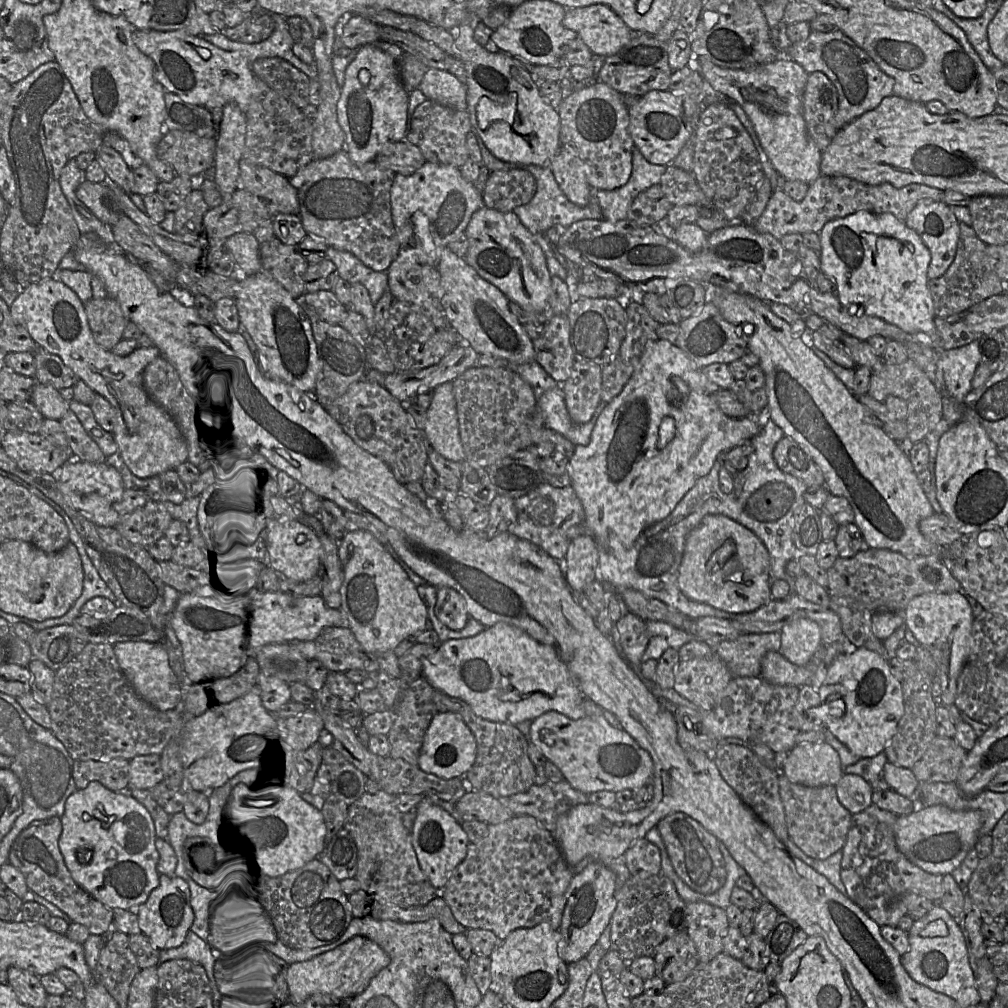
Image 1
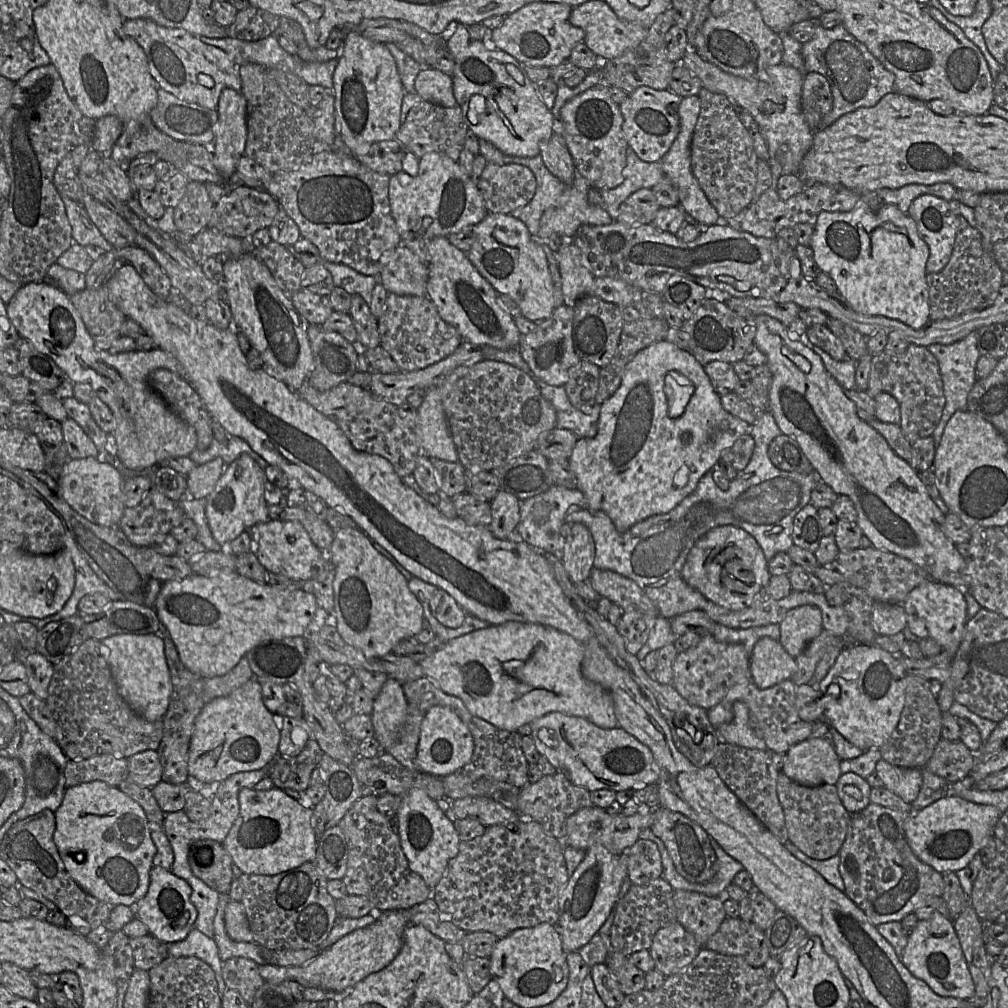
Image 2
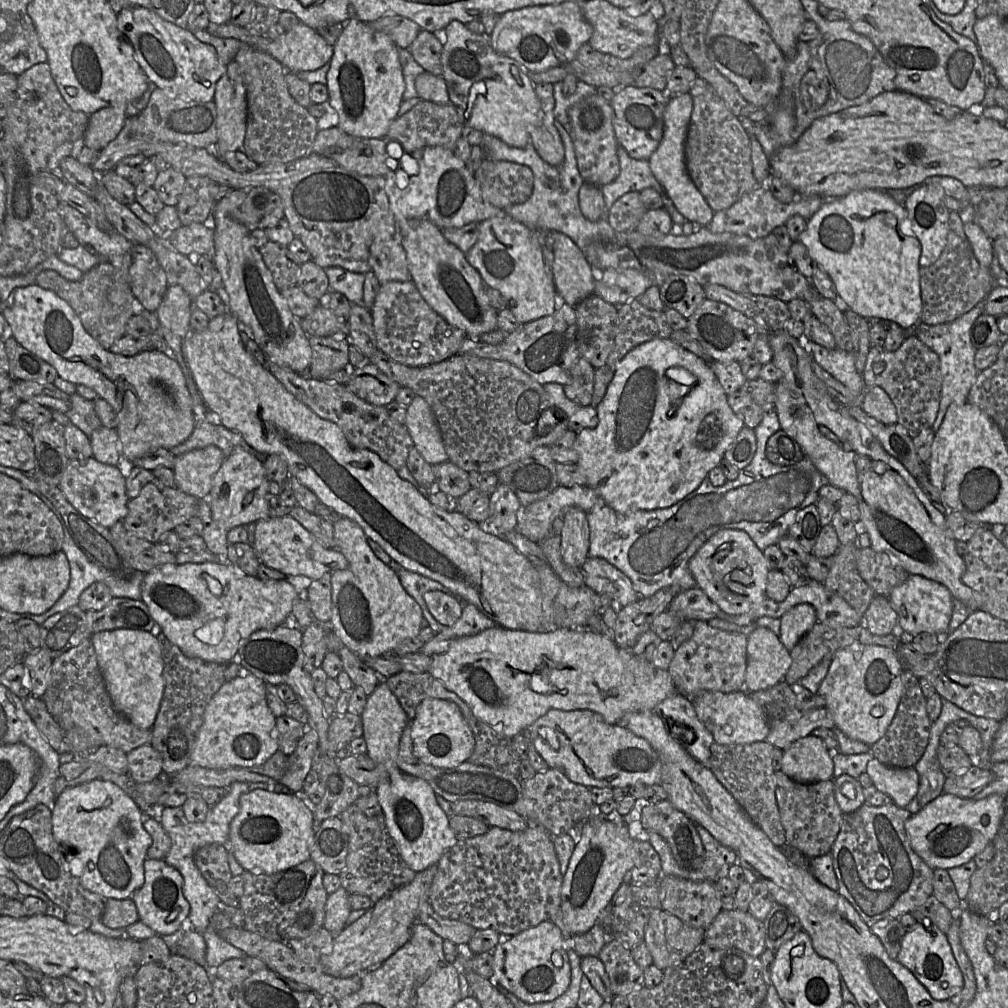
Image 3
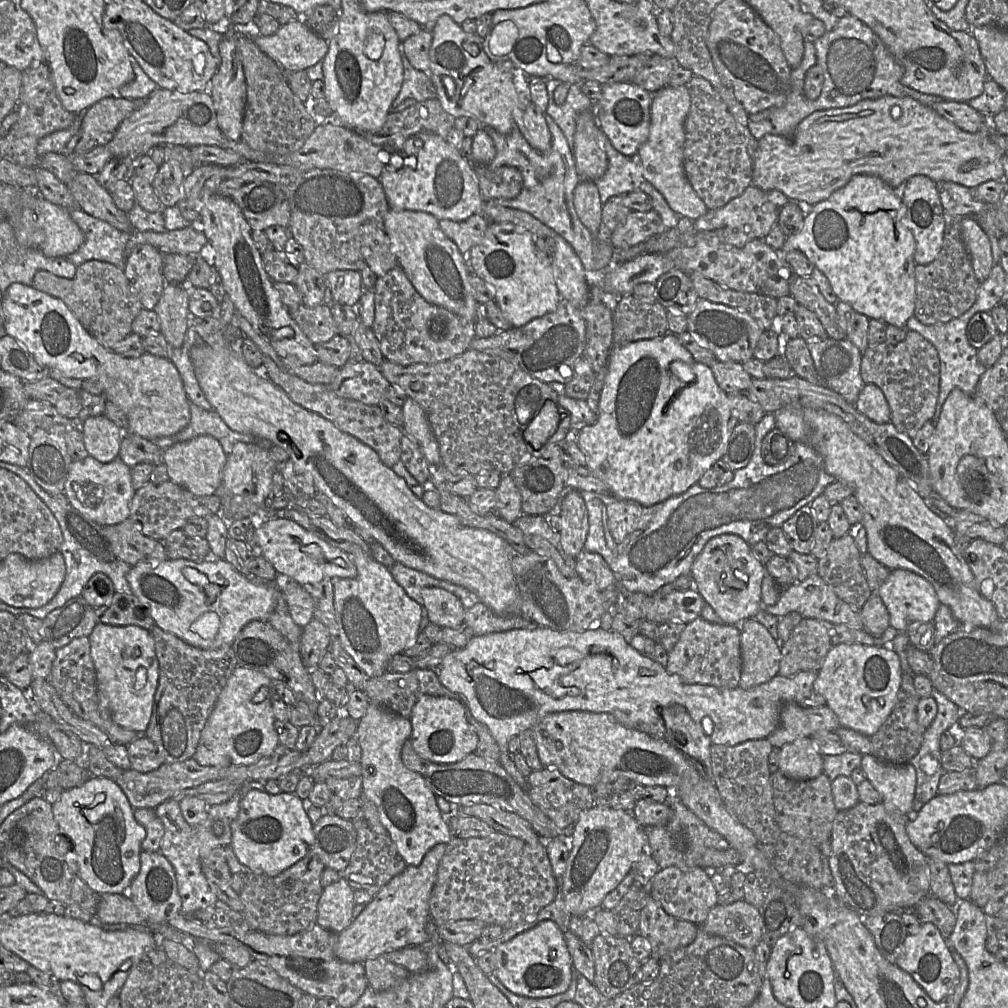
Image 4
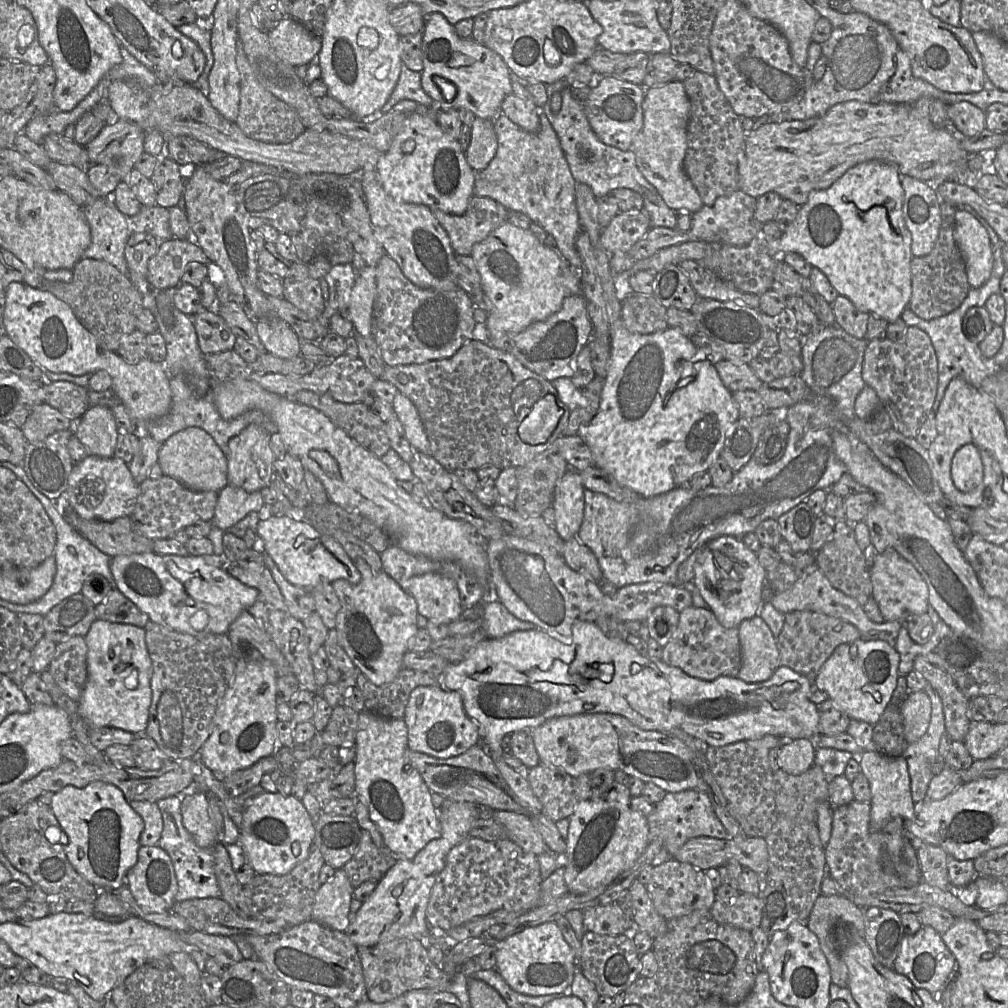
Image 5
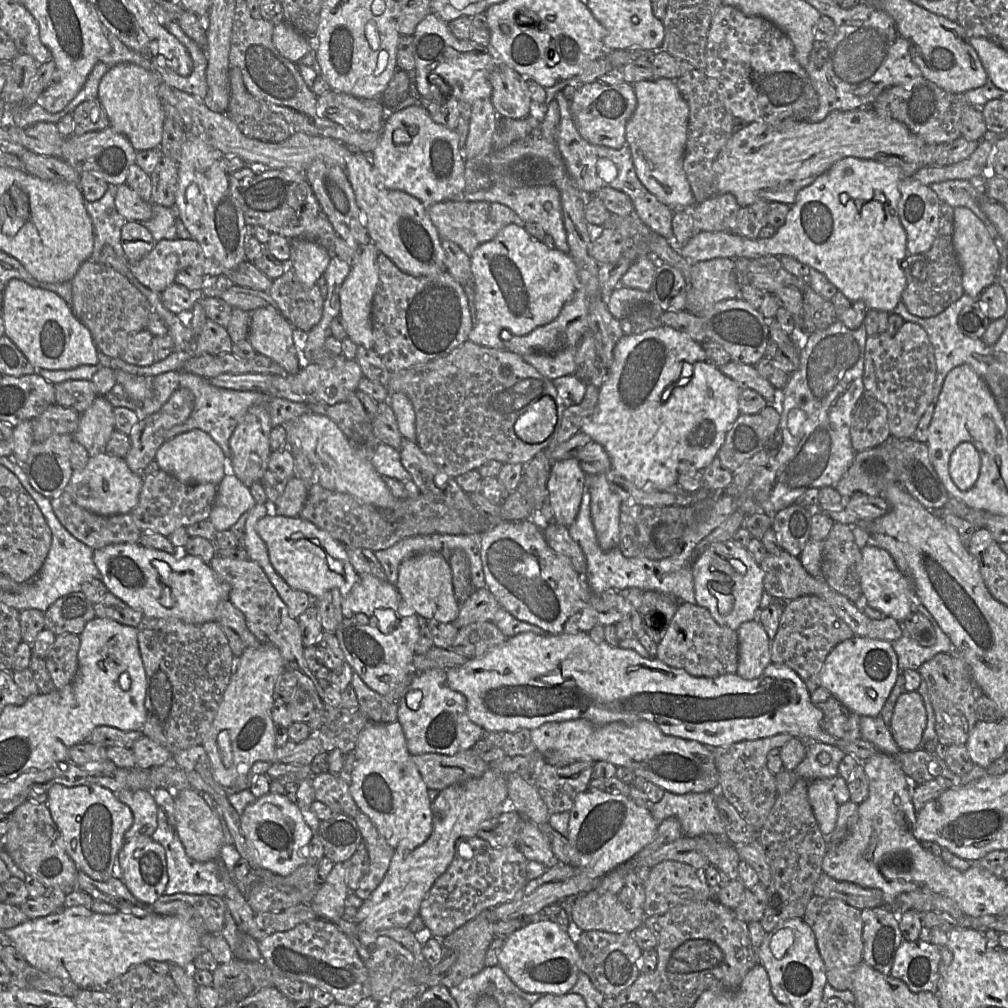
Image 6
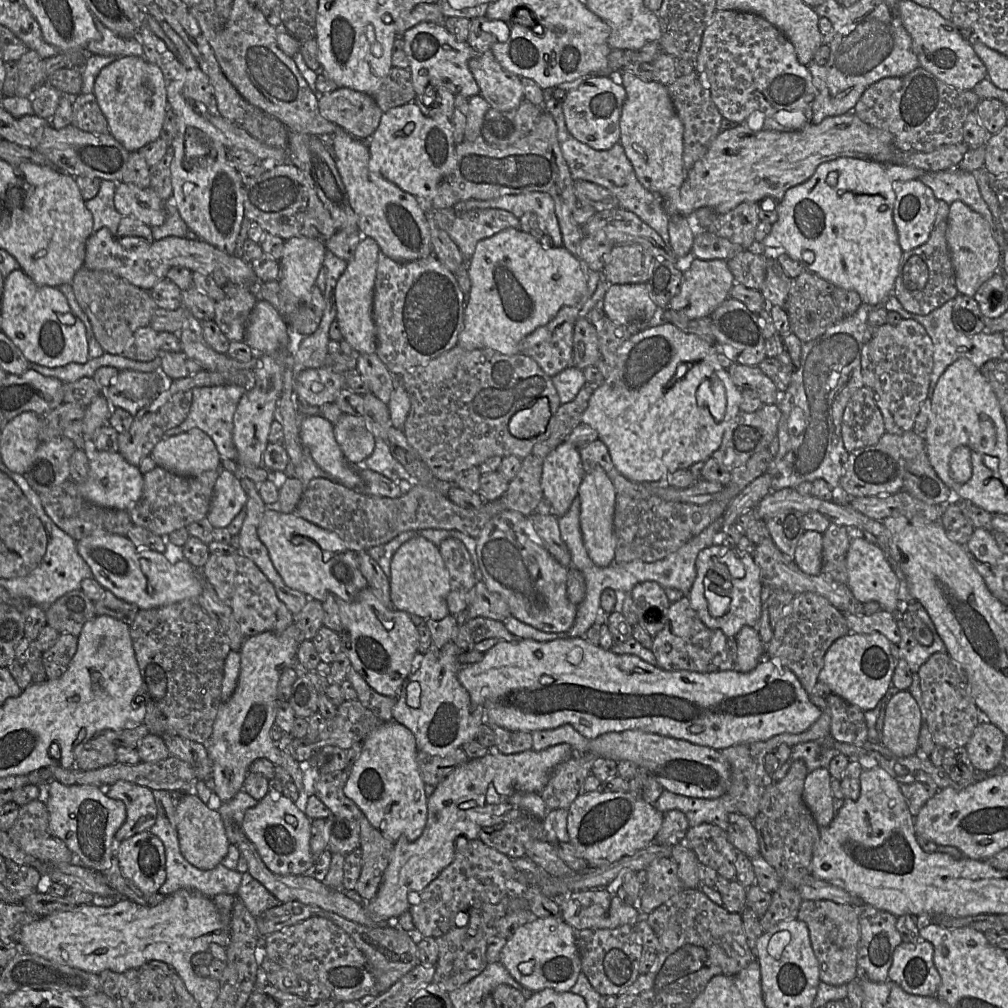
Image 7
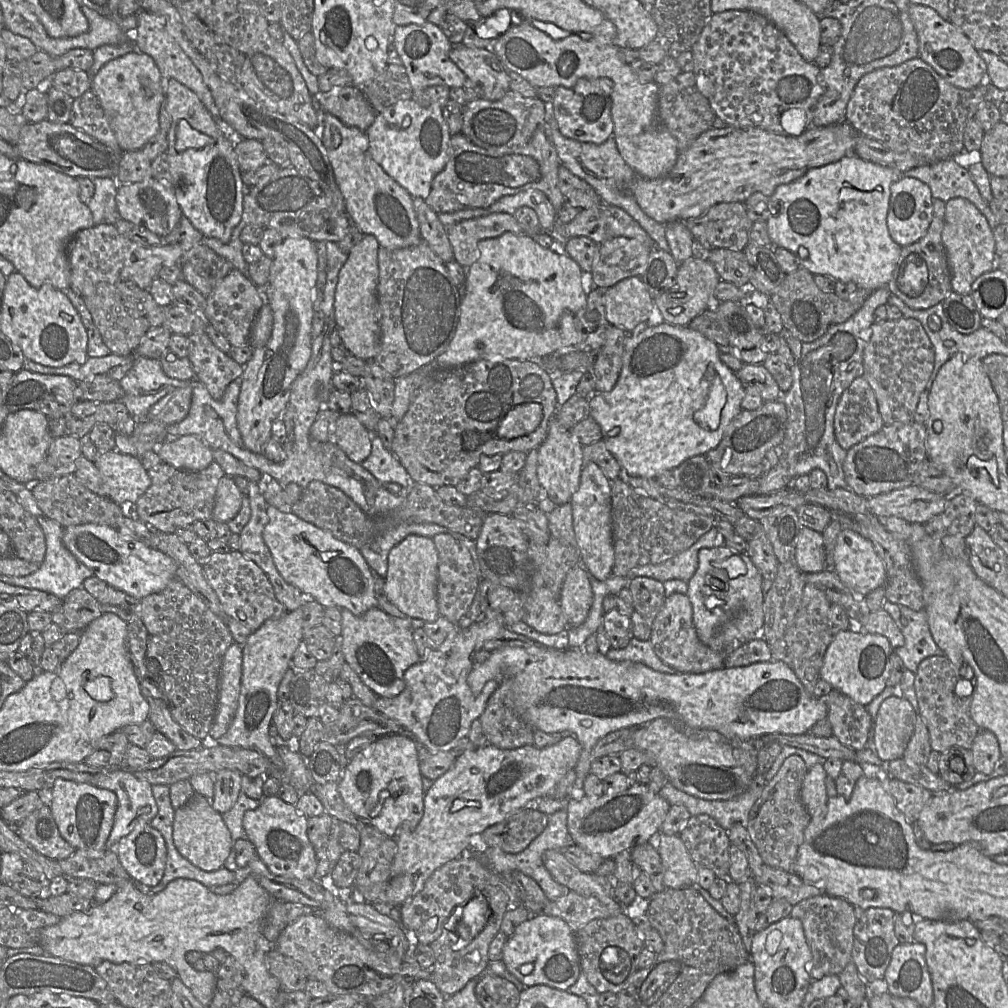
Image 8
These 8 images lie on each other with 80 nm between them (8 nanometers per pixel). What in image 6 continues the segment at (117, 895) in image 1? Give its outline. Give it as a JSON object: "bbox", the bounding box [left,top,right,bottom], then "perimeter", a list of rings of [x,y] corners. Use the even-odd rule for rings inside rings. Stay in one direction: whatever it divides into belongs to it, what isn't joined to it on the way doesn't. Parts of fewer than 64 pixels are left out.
{"bbox":[47,784,133,881],"perimeter":[[[54,784],[47,793],[47,807],[63,837],[65,851],[75,863],[78,871],[84,872],[97,881],[107,881],[113,877],[121,879],[121,872],[118,866],[118,854],[125,843],[125,832],[133,824],[131,809],[126,804],[122,803],[116,797],[115,793],[97,784],[75,787]]]}

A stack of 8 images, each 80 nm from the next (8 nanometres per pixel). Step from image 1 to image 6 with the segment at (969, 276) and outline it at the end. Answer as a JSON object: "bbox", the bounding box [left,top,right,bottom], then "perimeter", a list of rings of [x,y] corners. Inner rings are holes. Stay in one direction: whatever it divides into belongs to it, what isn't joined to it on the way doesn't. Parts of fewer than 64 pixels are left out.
{"bbox":[902,201,965,318],"perimeter":[[[940,201],[940,220],[937,236],[927,252],[908,255],[902,262],[906,287],[902,302],[908,311],[921,318],[937,316],[965,293],[962,285],[963,271],[953,246],[954,208]]]}

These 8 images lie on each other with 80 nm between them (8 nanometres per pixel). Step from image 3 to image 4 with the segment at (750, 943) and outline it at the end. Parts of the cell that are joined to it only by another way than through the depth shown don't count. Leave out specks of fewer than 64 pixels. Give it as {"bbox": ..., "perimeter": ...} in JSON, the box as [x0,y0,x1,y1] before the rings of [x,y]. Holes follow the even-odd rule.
{"bbox":[698,899,763,949],"perimeter":[[[744,899],[736,900],[728,905],[718,903],[710,910],[705,922],[698,926],[702,926],[702,929],[709,934],[722,936],[747,948],[754,949],[762,940],[763,921],[760,911]]]}

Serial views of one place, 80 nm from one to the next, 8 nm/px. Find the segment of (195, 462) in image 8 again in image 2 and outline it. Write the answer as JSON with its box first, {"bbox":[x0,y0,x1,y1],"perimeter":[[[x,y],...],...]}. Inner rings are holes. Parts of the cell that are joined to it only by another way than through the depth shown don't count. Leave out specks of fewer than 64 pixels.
{"bbox":[186,457,227,499],"perimeter":[[[220,457],[197,465],[186,476],[189,496],[194,499],[207,498],[215,488],[226,466],[227,464]]]}

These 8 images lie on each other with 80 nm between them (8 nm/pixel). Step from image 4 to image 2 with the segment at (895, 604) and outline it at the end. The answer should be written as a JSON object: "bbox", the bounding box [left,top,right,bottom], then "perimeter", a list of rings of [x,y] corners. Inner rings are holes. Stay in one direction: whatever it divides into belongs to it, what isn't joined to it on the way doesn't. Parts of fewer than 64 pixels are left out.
{"bbox":[902,580,967,658],"perimeter":[[[934,580],[915,587],[902,604],[906,613],[906,627],[919,639],[934,640],[951,658],[963,639],[967,617],[967,603],[963,590]]]}

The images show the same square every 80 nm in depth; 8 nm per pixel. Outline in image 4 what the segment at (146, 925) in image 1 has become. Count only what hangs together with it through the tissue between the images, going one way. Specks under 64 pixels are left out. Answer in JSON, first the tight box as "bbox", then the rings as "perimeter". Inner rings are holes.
{"bbox":[123,852,181,924],"perimeter":[[[140,852],[140,870],[123,893],[130,898],[141,916],[150,924],[167,924],[181,914],[181,898],[173,866],[160,852]]]}

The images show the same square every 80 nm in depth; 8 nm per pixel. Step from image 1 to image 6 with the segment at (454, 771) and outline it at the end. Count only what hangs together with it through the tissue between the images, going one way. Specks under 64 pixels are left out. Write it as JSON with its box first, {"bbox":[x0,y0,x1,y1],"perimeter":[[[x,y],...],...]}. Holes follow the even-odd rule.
{"bbox":[397,669,484,755],"perimeter":[[[429,669],[413,673],[400,699],[397,721],[402,725],[411,755],[454,755],[472,749],[482,738],[484,730],[467,716],[466,697],[448,686],[446,671]]]}

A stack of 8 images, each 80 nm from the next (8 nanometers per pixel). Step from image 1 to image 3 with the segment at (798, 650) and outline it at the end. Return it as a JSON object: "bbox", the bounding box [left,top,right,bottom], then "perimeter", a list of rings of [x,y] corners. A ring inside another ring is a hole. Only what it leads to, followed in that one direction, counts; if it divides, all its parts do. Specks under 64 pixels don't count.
{"bbox":[780,604,817,652],"perimeter":[[[800,604],[780,618],[780,642],[790,652],[817,623],[816,611],[809,604]]]}

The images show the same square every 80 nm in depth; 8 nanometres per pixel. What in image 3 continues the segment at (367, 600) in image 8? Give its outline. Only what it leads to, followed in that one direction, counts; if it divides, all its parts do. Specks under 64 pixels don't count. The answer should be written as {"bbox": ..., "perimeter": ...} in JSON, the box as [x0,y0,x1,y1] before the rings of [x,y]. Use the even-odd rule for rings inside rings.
{"bbox":[254,516,349,580],"perimeter":[[[284,516],[267,518],[255,523],[254,551],[262,564],[285,576],[305,576],[319,580],[325,573],[346,569],[349,565],[345,556],[337,549],[322,546],[297,520]]]}

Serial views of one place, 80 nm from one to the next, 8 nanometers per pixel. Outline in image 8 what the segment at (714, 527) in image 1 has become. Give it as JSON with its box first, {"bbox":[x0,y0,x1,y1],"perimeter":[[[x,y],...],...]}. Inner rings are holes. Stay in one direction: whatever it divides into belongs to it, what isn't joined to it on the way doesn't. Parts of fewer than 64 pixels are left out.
{"bbox":[687,543,764,652],"perimeter":[[[723,543],[713,548],[703,548],[698,552],[698,567],[687,582],[687,597],[693,609],[693,624],[700,641],[719,652],[735,650],[761,634],[764,626],[763,577],[746,553],[730,549]]]}

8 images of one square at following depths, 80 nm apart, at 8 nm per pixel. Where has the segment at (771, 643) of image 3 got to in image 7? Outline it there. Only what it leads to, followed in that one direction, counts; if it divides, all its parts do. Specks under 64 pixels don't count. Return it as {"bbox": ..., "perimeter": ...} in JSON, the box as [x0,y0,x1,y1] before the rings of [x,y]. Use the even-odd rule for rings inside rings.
{"bbox":[735,626,766,671],"perimeter":[[[743,626],[736,635],[737,651],[735,669],[752,671],[765,657],[766,645],[762,642],[758,627]]]}

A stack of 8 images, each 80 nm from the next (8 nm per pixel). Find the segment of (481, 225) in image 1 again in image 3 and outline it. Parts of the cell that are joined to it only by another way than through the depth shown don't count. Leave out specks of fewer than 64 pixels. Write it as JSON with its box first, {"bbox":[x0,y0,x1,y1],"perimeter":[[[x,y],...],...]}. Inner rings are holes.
{"bbox":[465,215,557,324],"perimeter":[[[506,215],[480,222],[478,240],[465,253],[485,285],[500,292],[507,308],[522,324],[551,315],[556,310],[557,290],[552,270],[545,264],[541,245],[537,231]]]}

